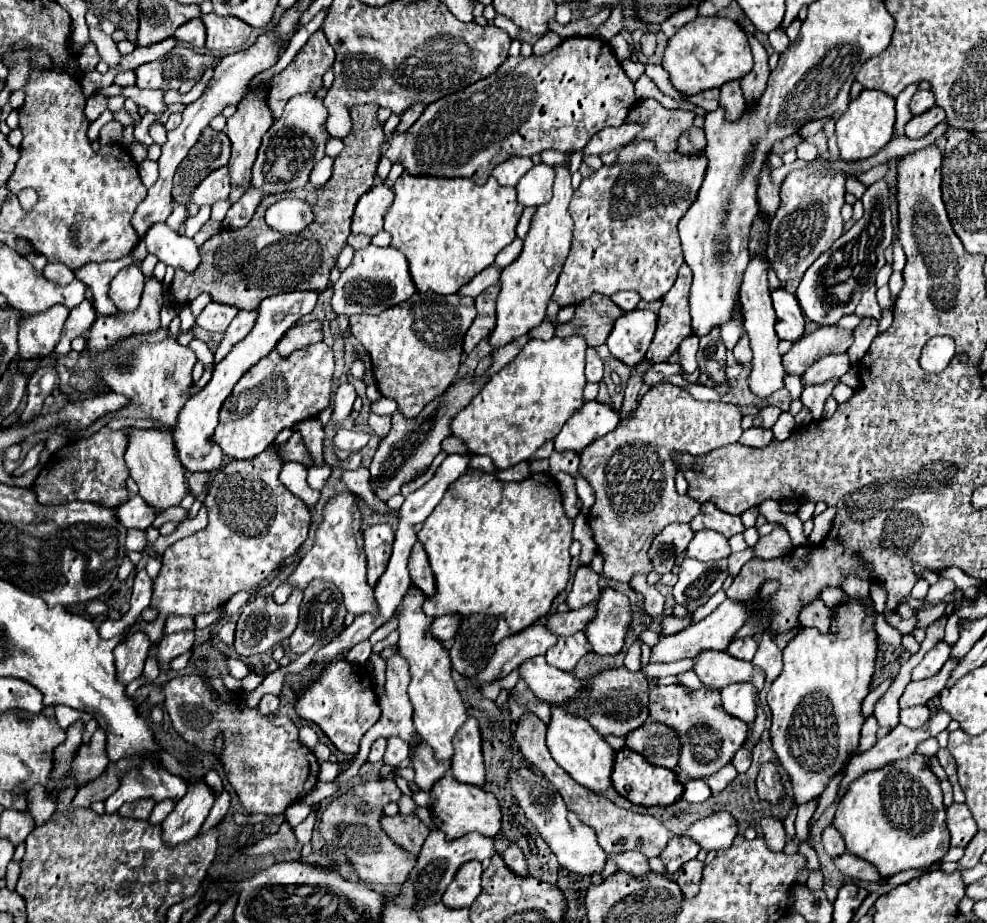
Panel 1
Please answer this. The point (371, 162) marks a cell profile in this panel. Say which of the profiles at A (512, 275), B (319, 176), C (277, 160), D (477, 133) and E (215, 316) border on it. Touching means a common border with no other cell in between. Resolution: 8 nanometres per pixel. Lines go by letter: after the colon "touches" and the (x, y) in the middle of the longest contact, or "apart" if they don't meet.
A: apart
B: touches (327, 180)
C: touches (287, 190)
D: touches (383, 146)
E: touches (226, 304)

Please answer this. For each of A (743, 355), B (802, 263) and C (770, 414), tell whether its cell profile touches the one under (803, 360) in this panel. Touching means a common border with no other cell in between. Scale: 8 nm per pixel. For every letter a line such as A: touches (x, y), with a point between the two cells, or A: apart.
A: apart
B: apart
C: apart

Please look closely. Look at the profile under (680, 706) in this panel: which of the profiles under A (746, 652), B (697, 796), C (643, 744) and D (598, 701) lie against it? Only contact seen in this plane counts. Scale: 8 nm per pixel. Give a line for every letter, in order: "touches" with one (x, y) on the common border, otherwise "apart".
A: apart
B: touches (695, 778)
C: touches (676, 734)
D: touches (648, 704)

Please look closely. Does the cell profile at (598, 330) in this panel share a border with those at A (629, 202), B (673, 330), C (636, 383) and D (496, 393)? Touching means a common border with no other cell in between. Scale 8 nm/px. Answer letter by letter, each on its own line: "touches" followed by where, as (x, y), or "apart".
A: touches (591, 295)
B: apart
C: apart
D: touches (574, 335)

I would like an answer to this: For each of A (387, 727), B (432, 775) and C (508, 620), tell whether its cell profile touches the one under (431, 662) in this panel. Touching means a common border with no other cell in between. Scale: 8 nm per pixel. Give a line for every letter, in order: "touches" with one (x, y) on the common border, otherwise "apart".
A: touches (407, 690)
B: touches (432, 750)
C: touches (423, 610)

